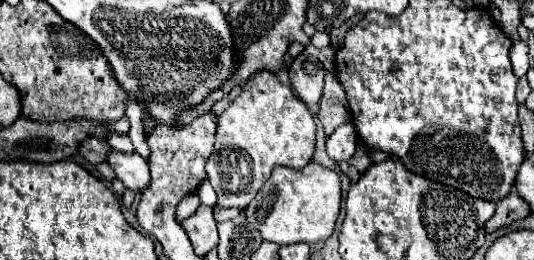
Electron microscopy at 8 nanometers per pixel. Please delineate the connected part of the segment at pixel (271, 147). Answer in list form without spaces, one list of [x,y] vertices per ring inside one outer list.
[[[258,72],[254,74],[242,92],[230,102],[230,106],[218,116],[216,128],[216,142],[214,152],[206,162],[206,174],[210,184],[218,194],[218,206],[222,208],[246,208],[250,200],[258,194],[258,188],[270,178],[274,166],[288,166],[288,168],[304,168],[314,154],[314,140],[316,140],[316,124],[302,100],[298,100],[290,86],[282,84],[276,74],[272,72]]]

